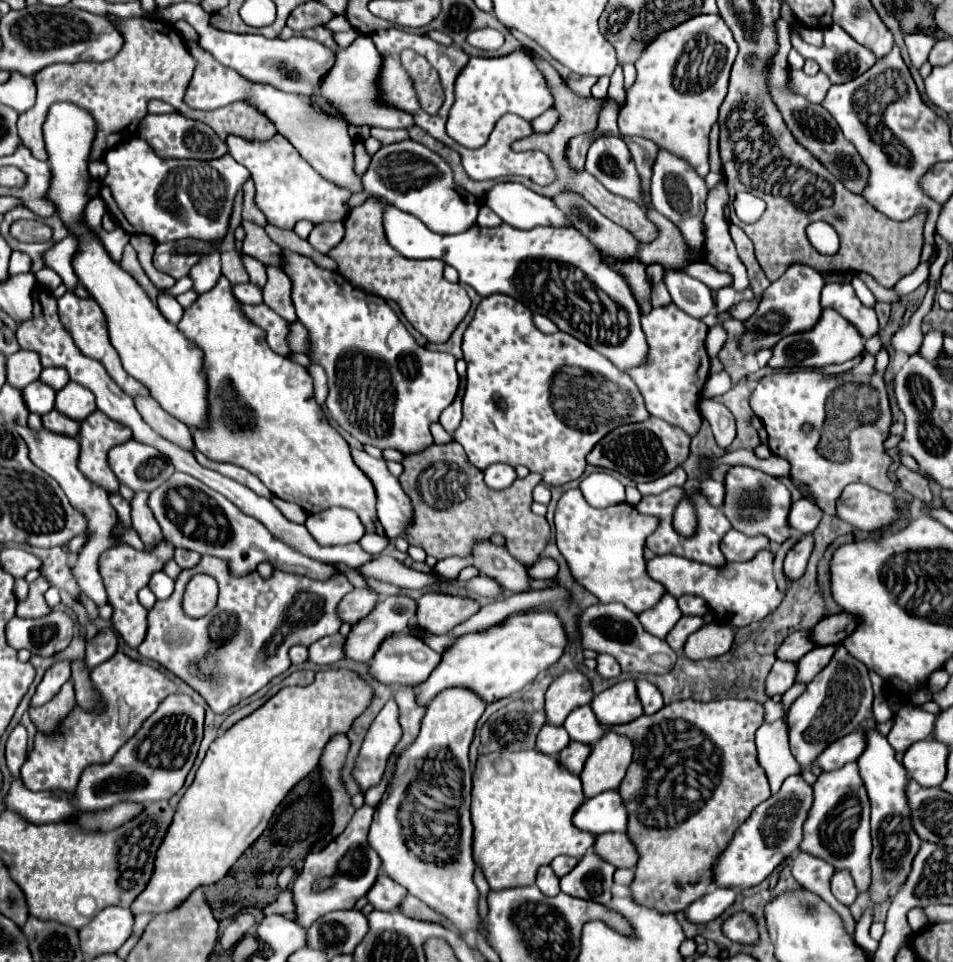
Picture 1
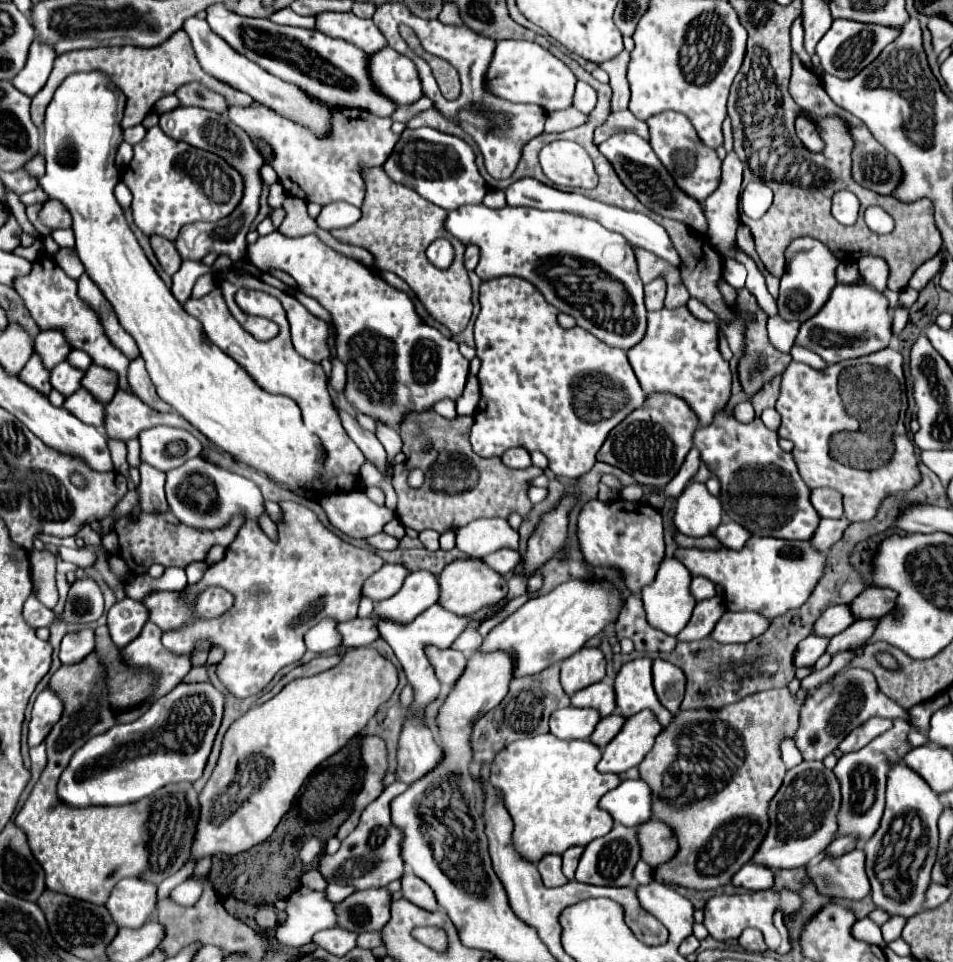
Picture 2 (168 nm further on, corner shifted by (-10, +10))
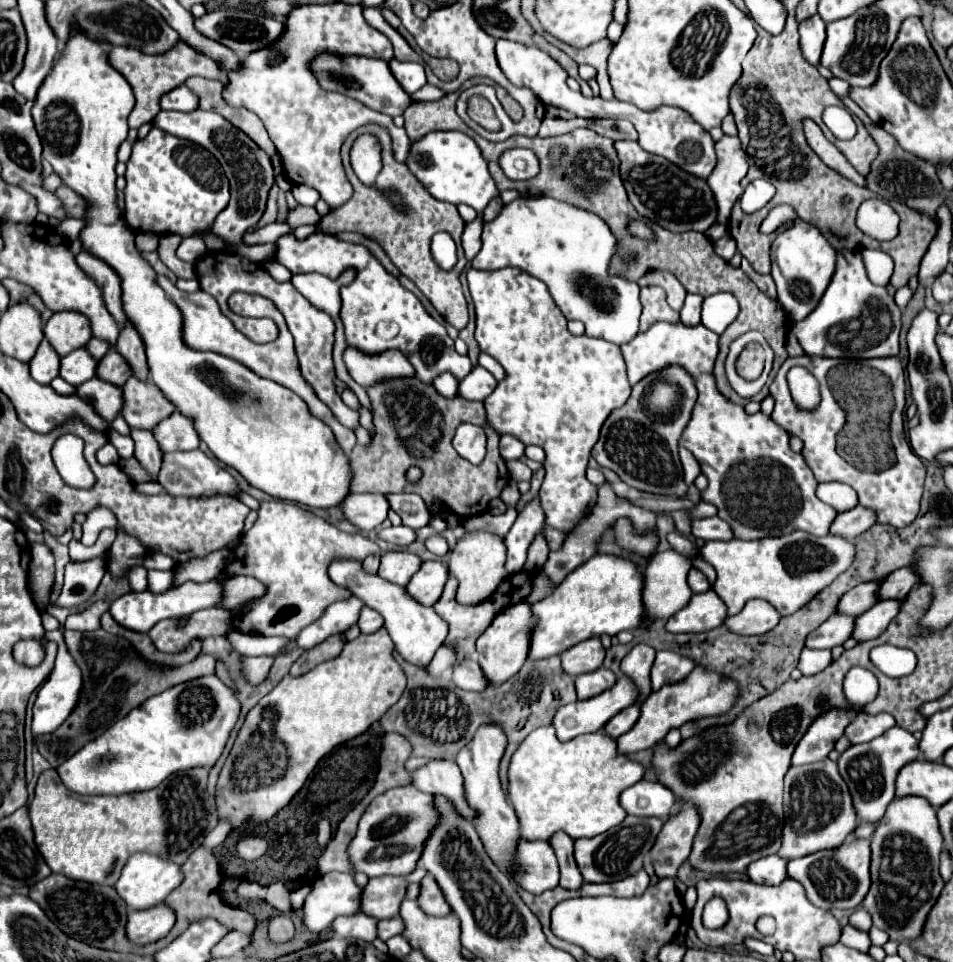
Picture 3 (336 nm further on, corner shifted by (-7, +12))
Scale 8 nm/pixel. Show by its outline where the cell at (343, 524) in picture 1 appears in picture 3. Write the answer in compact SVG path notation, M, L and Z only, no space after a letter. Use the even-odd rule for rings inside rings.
M350 494L342 508L348 522L360 530L374 530L388 518L390 502L386 494Z

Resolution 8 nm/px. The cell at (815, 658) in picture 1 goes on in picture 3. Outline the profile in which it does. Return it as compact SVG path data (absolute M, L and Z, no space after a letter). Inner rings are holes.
M878 600L868 612L856 618L856 628L852 638L864 642L880 636L884 628L888 628L892 618L896 618L896 612L900 612L900 600Z

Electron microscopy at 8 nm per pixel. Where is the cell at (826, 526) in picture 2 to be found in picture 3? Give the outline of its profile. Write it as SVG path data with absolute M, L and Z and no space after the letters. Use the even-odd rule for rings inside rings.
M858 504L856 508L852 508L848 512L840 512L836 516L836 520L832 522L830 532L854 540L856 536L860 536L874 524L876 524L876 512L872 508L864 508Z

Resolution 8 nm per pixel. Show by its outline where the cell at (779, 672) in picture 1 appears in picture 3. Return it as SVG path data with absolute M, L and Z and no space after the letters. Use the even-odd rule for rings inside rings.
M836 612L832 614L820 628L816 628L816 632L812 632L812 636L808 636L806 646L808 648L834 648L844 644L850 636L852 636L852 628L856 618Z

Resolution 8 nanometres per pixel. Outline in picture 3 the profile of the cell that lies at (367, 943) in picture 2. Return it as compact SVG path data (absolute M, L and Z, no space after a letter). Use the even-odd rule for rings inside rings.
M400 916L378 922L378 938L382 938L382 940L388 940L388 938L402 934L402 932L404 932L404 922L400 920Z

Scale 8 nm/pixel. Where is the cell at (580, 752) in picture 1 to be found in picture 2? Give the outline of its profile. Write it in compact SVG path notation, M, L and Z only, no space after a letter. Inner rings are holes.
M611 714L611 716L603 718L603 720L595 726L593 734L589 736L589 742L595 744L597 748L605 748L605 746L615 738L615 734L617 734L619 728L623 726L623 722L625 722L625 718L621 718L619 714Z

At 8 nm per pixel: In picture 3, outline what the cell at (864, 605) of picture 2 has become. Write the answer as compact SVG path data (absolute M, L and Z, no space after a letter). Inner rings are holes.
M900 568L884 578L880 588L880 598L904 600L904 596L908 596L908 592L918 584L920 584L920 576L916 576L914 568Z

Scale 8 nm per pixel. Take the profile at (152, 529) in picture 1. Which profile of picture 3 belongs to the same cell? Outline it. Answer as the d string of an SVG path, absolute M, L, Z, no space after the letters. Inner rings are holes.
M130 428L130 438L136 442L134 456L150 472L150 476L158 476L162 464L162 452L160 452L160 444L156 444L156 438L152 436L152 430Z

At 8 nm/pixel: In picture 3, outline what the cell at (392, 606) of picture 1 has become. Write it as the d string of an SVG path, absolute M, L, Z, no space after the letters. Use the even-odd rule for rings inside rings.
M440 560L424 562L422 568L412 576L406 590L424 606L432 606L440 598L444 584L448 580L448 574L450 572L444 562L440 562Z

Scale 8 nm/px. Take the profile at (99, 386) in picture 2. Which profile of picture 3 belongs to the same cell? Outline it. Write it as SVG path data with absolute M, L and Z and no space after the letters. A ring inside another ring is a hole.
M110 350L108 356L104 356L98 364L98 378L110 382L110 384L118 384L124 386L126 380L132 376L132 368L128 368L128 362L120 356L120 352Z

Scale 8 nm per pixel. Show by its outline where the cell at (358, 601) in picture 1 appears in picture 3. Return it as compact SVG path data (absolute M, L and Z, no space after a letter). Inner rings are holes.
M406 550L386 552L382 554L378 576L388 582L406 586L410 578L416 574L416 570L420 570L420 566L422 566L422 560L412 552L406 552Z

